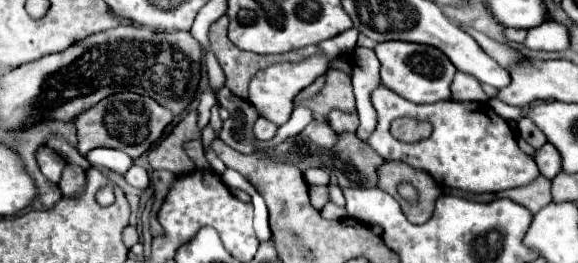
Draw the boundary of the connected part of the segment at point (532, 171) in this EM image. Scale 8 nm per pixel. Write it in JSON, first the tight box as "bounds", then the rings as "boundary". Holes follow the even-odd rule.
{"bounds":[367,85,539,193],"boundary":[[[383,85],[371,93],[371,103],[377,111],[377,127],[367,139],[369,147],[385,161],[403,161],[417,171],[429,173],[443,187],[461,189],[467,193],[499,193],[505,189],[529,185],[539,177],[535,161],[519,149],[507,121],[495,115],[487,103],[441,101],[431,105],[417,105],[405,101]],[[397,117],[429,121],[433,125],[431,137],[419,143],[395,141],[389,133],[389,123]]]}

